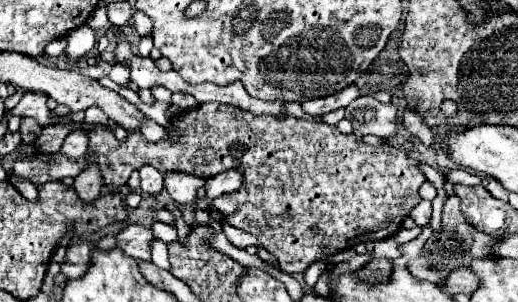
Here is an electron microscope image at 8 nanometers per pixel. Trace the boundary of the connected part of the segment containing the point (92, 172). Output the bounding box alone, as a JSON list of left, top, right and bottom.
[73,159,101,203]

